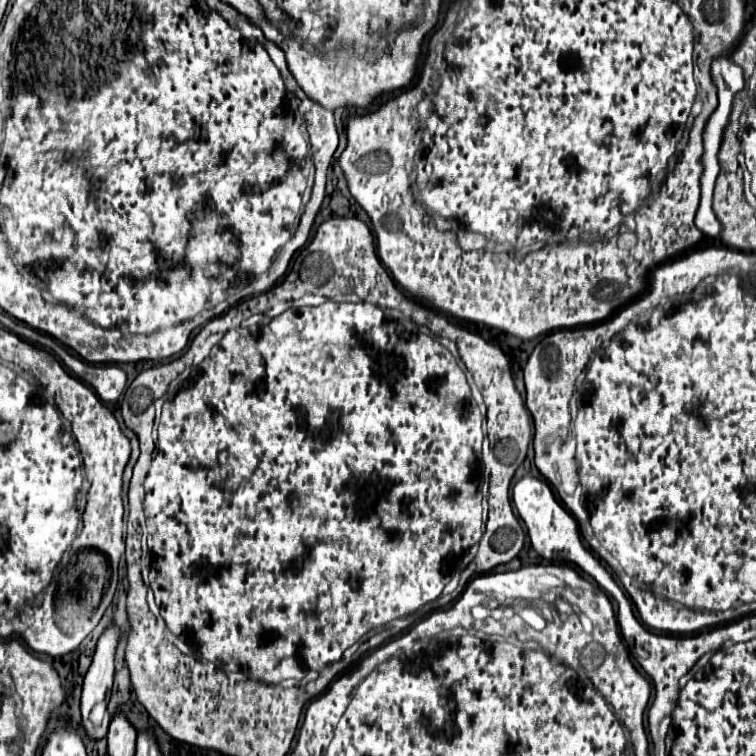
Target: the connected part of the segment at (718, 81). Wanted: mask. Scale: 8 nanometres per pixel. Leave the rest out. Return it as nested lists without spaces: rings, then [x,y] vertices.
[[[728,55],[712,63],[712,81],[718,89],[718,101],[734,101],[734,95],[744,89],[742,69]]]

